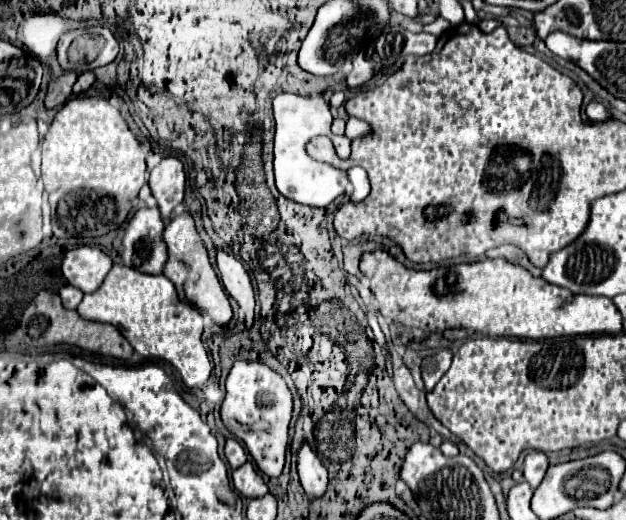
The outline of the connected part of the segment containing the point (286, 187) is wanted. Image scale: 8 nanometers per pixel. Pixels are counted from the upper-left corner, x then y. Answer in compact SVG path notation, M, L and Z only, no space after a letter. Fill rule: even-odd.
M280 93L272 105L274 105L274 119L276 119L274 175L276 175L278 191L292 201L298 201L302 197L302 199L312 201L312 203L304 203L304 205L326 207L338 195L346 193L348 179L346 179L346 175L342 177L342 171L334 169L332 165L310 159L304 151L304 145L314 135L332 135L332 131L330 131L332 115L330 115L328 103L320 95L300 97L294 93Z

